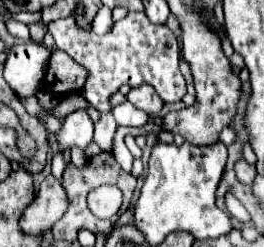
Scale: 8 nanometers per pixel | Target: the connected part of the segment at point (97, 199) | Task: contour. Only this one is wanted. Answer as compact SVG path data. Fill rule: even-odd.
M101 185L87 195L89 209L99 219L109 219L117 215L121 207L121 189L115 185Z

